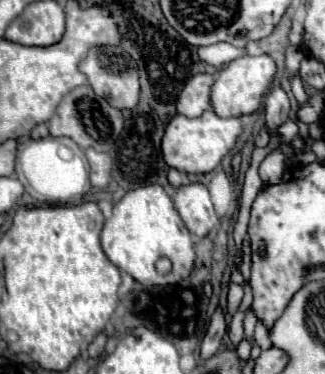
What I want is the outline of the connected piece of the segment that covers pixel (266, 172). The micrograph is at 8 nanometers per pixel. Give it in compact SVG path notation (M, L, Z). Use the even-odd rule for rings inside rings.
M279 148L271 150L265 156L265 160L259 166L259 176L261 176L261 180L265 184L277 184L277 182L281 182L281 176L283 176L283 170L285 170L283 168L283 160L285 160L285 154Z

